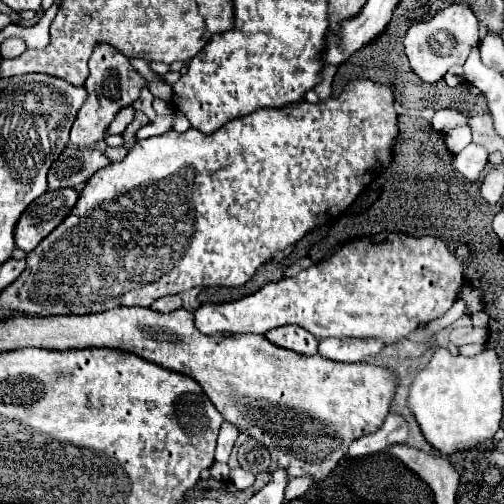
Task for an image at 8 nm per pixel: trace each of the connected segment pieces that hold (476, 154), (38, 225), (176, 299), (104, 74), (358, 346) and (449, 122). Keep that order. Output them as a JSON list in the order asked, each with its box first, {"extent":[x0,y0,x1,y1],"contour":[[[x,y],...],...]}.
[{"extent":[455,142,487,180],"contour":[[[471,142],[465,150],[455,156],[455,170],[461,172],[469,180],[477,180],[479,174],[487,166],[487,150],[475,142]]]},{"extent":[15,188,79,252],"contour":[[[73,188],[45,192],[25,214],[21,214],[15,230],[15,246],[31,252],[47,234],[51,234],[71,212],[79,194]]]},{"extent":[151,296,183,312],"contour":[[[165,296],[165,298],[157,300],[157,302],[153,302],[151,308],[157,310],[157,312],[173,312],[173,310],[181,308],[181,304],[183,304],[181,296]]]},{"extent":[71,44,147,148],"contour":[[[99,44],[95,48],[93,56],[89,58],[89,78],[85,82],[85,90],[87,90],[89,98],[85,100],[85,104],[81,106],[81,110],[73,122],[71,142],[77,146],[85,146],[85,148],[91,148],[93,144],[101,142],[105,138],[105,132],[107,132],[109,124],[113,122],[115,114],[121,108],[131,106],[139,98],[139,92],[143,86],[147,86],[147,82],[131,66],[129,58],[119,54],[119,50],[115,50],[109,44]]]},{"extent":[319,338,385,362],"contour":[[[325,338],[319,342],[319,354],[337,362],[361,362],[385,348],[379,338]]]},{"extent":[431,108,468,132],"contour":[[[445,108],[435,113],[431,123],[437,131],[445,132],[444,130],[451,130],[451,128],[455,128],[455,126],[467,124],[468,119],[468,115],[461,113],[458,110]]]}]

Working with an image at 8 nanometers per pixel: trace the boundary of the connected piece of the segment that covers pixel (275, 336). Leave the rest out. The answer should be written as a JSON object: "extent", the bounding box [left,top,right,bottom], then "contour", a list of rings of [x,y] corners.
{"extent":[265,326,319,356],"contour":[[[281,326],[277,330],[271,330],[265,336],[275,346],[283,346],[285,350],[293,350],[293,352],[305,354],[305,356],[317,354],[317,342],[319,340],[301,326]]]}

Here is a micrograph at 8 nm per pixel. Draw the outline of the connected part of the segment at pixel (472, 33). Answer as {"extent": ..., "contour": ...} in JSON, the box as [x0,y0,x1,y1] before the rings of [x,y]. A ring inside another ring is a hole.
{"extent":[405,4,479,82],"contour":[[[453,4],[441,12],[435,14],[433,20],[429,22],[417,22],[413,24],[405,38],[405,54],[409,58],[411,70],[423,80],[423,82],[437,82],[439,78],[445,76],[445,72],[455,66],[455,64],[465,64],[471,48],[479,42],[479,26],[475,14],[463,6],[463,4]]]}

